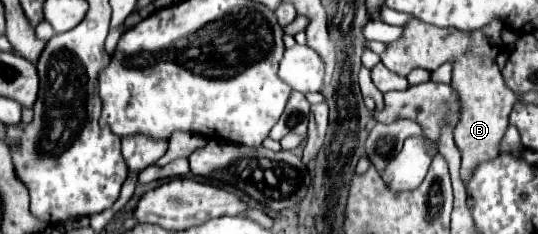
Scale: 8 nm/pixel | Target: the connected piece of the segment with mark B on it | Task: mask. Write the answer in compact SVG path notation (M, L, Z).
M499 19L489 21L485 27L475 31L459 31L453 27L435 27L423 21L409 21L403 27L401 39L387 43L387 49L381 53L381 63L399 75L407 75L415 67L437 69L443 63L453 65L451 87L459 95L461 103L461 119L455 127L455 143L463 155L461 177L467 181L471 175L471 167L481 163L483 159L491 159L499 155L499 143L509 125L509 113L517 101L517 95L507 87L501 69L495 63L495 57L503 49L503 23Z

